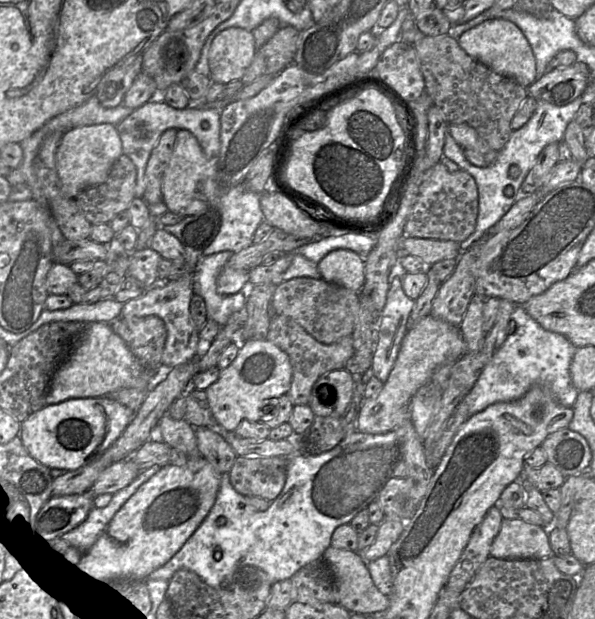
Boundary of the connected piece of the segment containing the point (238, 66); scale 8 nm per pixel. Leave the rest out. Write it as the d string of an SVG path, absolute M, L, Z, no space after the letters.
M229 27L212 41L208 62L211 81L227 84L241 80L256 53L252 31Z

